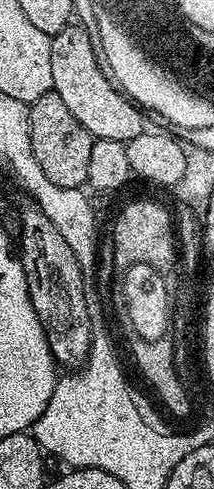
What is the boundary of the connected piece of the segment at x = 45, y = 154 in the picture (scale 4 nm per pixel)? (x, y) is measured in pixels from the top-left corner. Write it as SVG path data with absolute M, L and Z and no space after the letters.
M54 90L44 93L38 100L29 104L30 136L32 137L32 153L36 153L36 162L44 169L44 177L52 181L52 185L81 188L88 177L88 160L92 154L94 136L72 117L68 105Z

